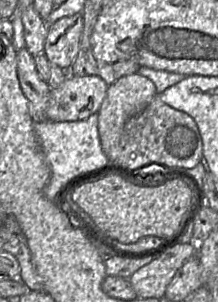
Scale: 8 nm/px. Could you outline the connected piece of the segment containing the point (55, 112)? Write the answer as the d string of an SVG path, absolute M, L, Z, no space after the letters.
M67 74L65 81L57 88L51 89L47 119L54 122L81 121L94 113L98 113L106 97L109 85L100 77L71 76Z

